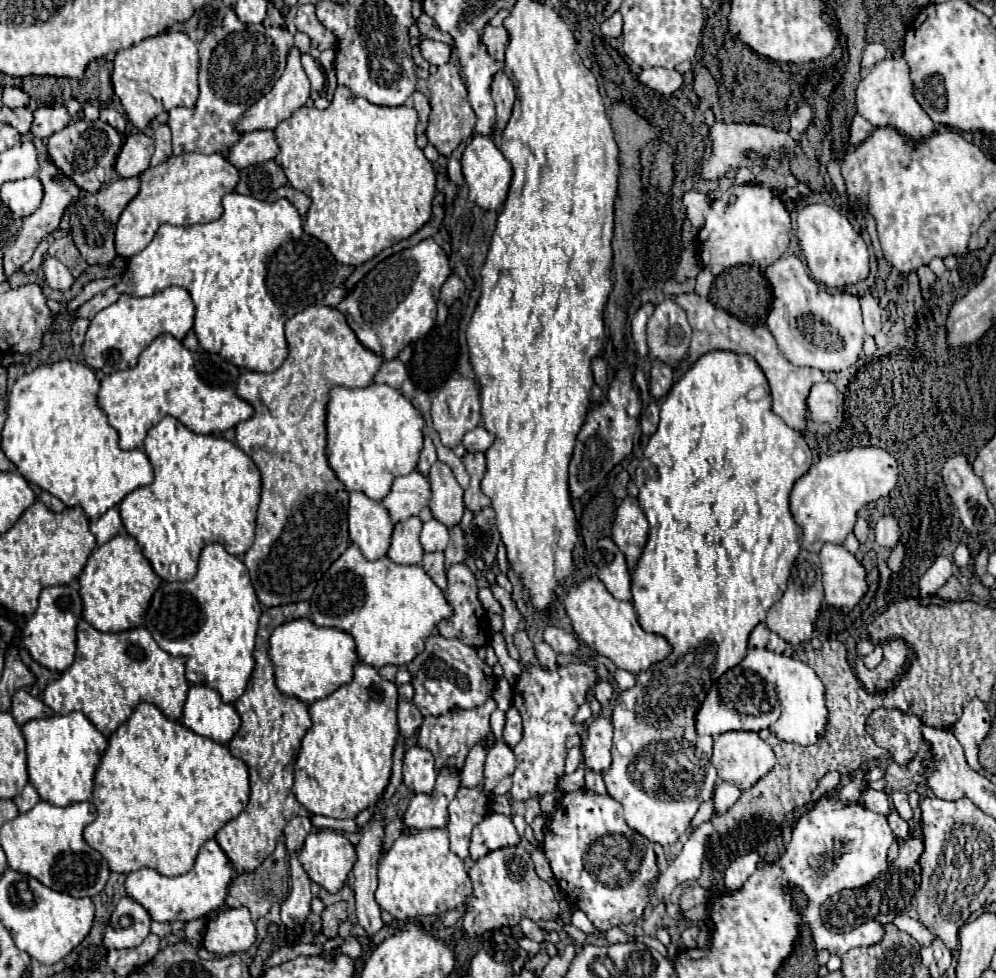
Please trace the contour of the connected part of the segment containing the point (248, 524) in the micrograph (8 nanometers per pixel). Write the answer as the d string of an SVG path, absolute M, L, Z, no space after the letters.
M165 416L147 432L143 448L153 466L155 480L149 486L137 488L127 494L119 504L119 512L127 534L139 542L155 574L165 582L191 580L197 572L197 560L201 550L213 542L225 546L225 550L233 556L243 556L253 544L255 516L261 492L261 476L255 462L233 442L225 438L193 434L171 416Z

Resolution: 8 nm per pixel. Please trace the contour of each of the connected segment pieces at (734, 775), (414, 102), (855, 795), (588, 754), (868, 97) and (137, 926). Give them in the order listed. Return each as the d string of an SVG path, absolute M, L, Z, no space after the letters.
M725 732L715 738L713 764L715 764L721 780L733 782L739 788L747 790L775 766L775 754L771 750L771 746L767 746L759 738L757 732Z
M413 92L407 100L405 100L405 106L409 108L415 108L417 114L419 114L419 122L417 122L417 136L421 136L427 128L427 116L429 116L429 102L427 98L421 94L421 92Z
M857 770L853 774L851 782L843 786L838 791L838 797L840 798L844 806L847 806L847 804L855 804L858 802L861 795L859 787L863 776L865 776L866 774L866 771Z
M599 714L595 718L591 718L591 722L587 724L583 742L581 742L581 750L585 756L585 764L591 770L603 772L609 768L611 764L611 720L605 714Z
M885 58L879 68L871 68L857 86L857 112L869 120L873 126L891 126L909 136L911 140L921 140L935 132L933 120L917 104L913 96L913 80L909 76L909 66L903 58Z
M125 896L109 918L109 924L103 934L103 946L107 950L135 948L149 934L149 924L151 918L145 908Z

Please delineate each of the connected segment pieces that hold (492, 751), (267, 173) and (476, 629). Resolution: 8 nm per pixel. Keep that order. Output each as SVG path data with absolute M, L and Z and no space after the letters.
M496 709L490 716L491 730L495 736L495 743L487 752L485 762L485 794L489 798L499 794L509 794L511 788L511 774L515 770L515 756L513 750L503 742L502 733L505 725L505 712Z
M269 160L265 164L257 164L257 166L249 166L249 168L241 170L235 192L253 196L257 200L265 200L269 196L269 192L273 192L285 184L287 184L287 178L285 178L283 170L273 160Z
M453 564L447 570L447 580L449 580L449 586L445 590L445 598L447 598L449 606L453 608L453 616L449 616L437 624L439 634L443 638L459 638L463 644L469 644L473 648L487 644L489 642L489 622L487 622L487 614L483 612L481 602L477 600L477 580L475 580L473 572L465 564Z

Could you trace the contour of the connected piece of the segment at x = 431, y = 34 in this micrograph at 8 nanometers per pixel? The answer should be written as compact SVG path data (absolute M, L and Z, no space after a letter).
M421 12L421 16L417 18L417 26L419 26L419 32L421 32L419 36L421 38L433 38L433 40L439 40L439 42L445 42L445 44L453 46L453 38L449 34L443 34L425 12Z

